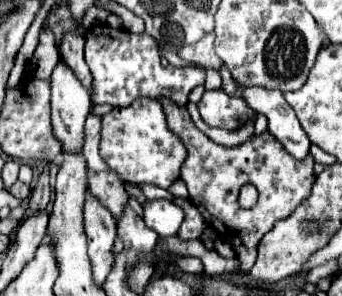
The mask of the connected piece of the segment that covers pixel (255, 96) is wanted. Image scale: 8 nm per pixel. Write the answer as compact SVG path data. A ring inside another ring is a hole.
M237 83L237 93L255 113L263 113L267 117L269 133L273 133L273 137L277 137L277 141L281 141L281 145L285 145L285 149L295 159L307 157L311 141L301 129L297 115L287 105L281 91L265 87L243 87Z

